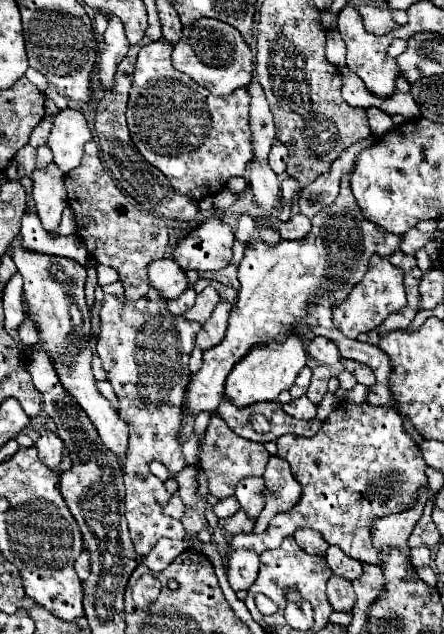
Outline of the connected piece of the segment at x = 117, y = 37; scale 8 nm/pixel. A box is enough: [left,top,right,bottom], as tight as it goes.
[97,18,129,90]

